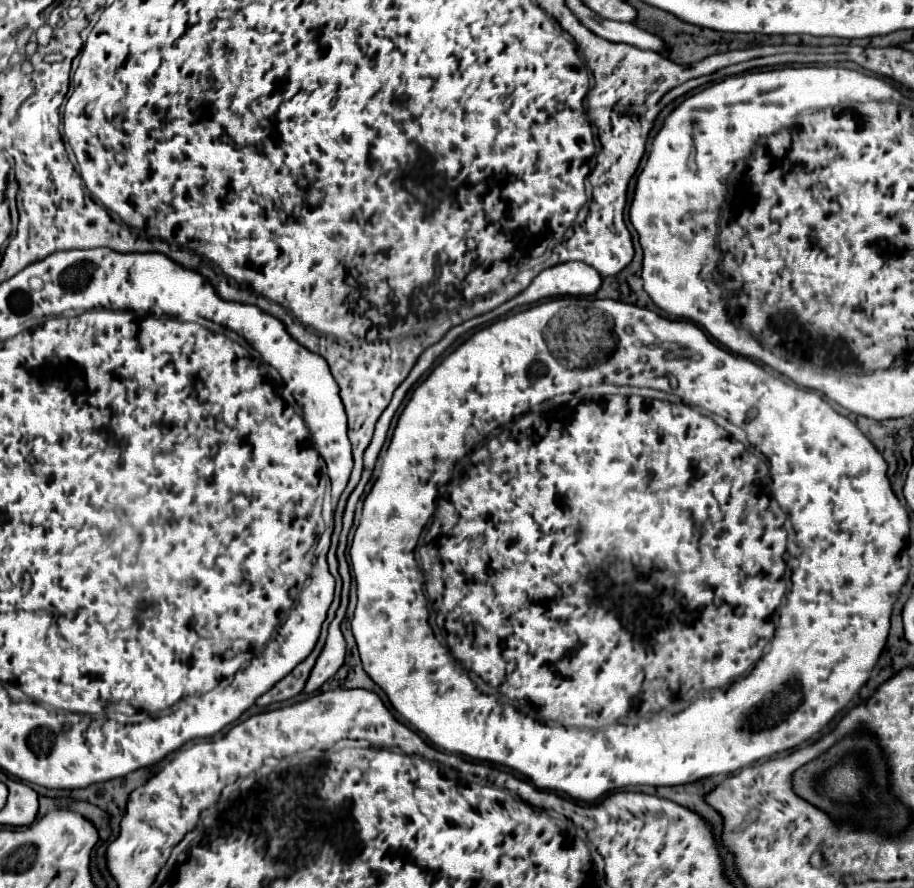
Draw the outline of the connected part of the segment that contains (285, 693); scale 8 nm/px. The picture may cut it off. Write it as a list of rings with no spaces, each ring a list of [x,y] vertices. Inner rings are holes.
[[[318,648],[304,662],[300,662],[286,678],[282,678],[274,688],[270,688],[270,692],[260,696],[256,700],[256,706],[264,708],[264,706],[270,706],[270,704],[276,704],[276,702],[290,700],[296,694],[300,694],[304,684],[306,684],[306,680],[308,680],[308,676],[310,676],[310,670],[312,670],[312,666],[316,662],[316,656],[318,656]]]

